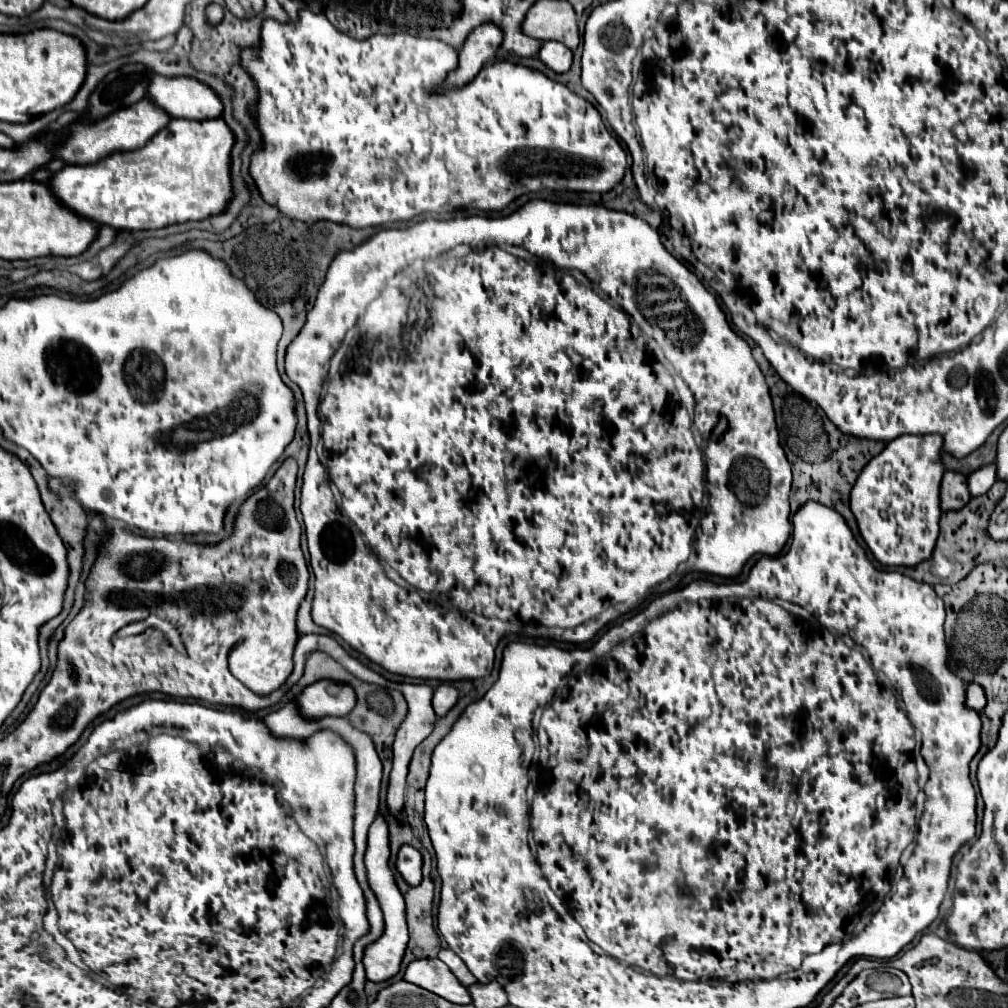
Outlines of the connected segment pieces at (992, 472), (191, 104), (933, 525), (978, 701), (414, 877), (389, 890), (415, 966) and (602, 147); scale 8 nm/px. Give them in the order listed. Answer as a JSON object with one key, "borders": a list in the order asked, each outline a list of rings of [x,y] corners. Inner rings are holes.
{"borders":[[[[986,465],[986,467],[980,467],[978,471],[974,471],[972,475],[968,475],[968,489],[970,489],[970,495],[972,497],[978,497],[978,495],[984,495],[996,481],[996,469],[994,465]]],[[[156,75],[146,93],[154,103],[158,103],[170,117],[184,117],[184,119],[216,119],[222,115],[222,101],[212,87],[194,79],[194,77],[164,77]]],[[[900,435],[860,471],[854,483],[856,487],[850,491],[850,509],[862,539],[880,565],[914,567],[932,557],[942,515],[940,481],[944,465],[940,463],[940,455],[940,435]]],[[[970,683],[968,689],[966,689],[966,707],[982,713],[984,711],[984,705],[986,705],[984,689],[980,685],[976,685],[976,683]]],[[[402,845],[396,855],[396,871],[408,885],[418,885],[422,881],[422,855],[414,847]]],[[[376,817],[376,821],[372,823],[370,831],[368,831],[368,847],[366,847],[366,855],[364,855],[364,863],[366,863],[366,875],[368,875],[368,883],[374,891],[374,895],[378,895],[378,903],[382,907],[384,913],[384,933],[380,935],[380,939],[376,939],[374,943],[366,945],[362,963],[366,967],[366,977],[374,983],[386,981],[390,977],[394,977],[400,971],[400,963],[406,951],[406,943],[408,943],[408,929],[406,929],[406,905],[402,899],[402,893],[396,887],[394,875],[388,867],[388,857],[390,857],[390,849],[388,849],[388,825],[382,817]]],[[[440,959],[412,961],[404,971],[404,981],[414,983],[426,991],[432,991],[440,995],[442,999],[456,1003],[456,1005],[472,1003],[468,989],[460,985],[460,981],[452,975],[448,965],[444,965]]],[[[300,11],[300,21],[298,23],[288,23],[288,25],[282,25],[282,23],[278,23],[278,21],[274,21],[274,19],[266,19],[264,21],[264,25],[262,25],[262,45],[258,47],[258,49],[246,49],[246,51],[242,51],[242,67],[246,69],[246,71],[250,71],[250,75],[252,75],[252,79],[256,81],[256,87],[258,87],[258,93],[260,93],[260,97],[258,97],[258,105],[256,105],[256,121],[258,121],[258,127],[260,127],[260,131],[262,131],[262,137],[264,137],[264,149],[262,151],[258,151],[254,157],[252,157],[252,165],[250,165],[250,175],[254,177],[254,181],[256,181],[256,185],[258,185],[258,191],[260,191],[260,195],[264,197],[264,201],[266,203],[270,203],[270,205],[278,205],[280,207],[280,211],[284,213],[284,215],[288,215],[290,219],[300,219],[300,221],[304,221],[304,223],[314,223],[314,221],[318,221],[318,219],[330,219],[330,221],[334,221],[334,223],[344,223],[344,225],[350,225],[350,227],[370,227],[370,225],[384,225],[384,223],[394,223],[394,221],[410,221],[410,219],[414,219],[416,215],[422,215],[422,213],[448,213],[448,211],[454,211],[454,209],[482,209],[482,211],[500,211],[500,209],[504,209],[510,201],[514,201],[516,197],[520,197],[520,195],[524,195],[526,191],[530,191],[530,193],[534,193],[534,191],[540,191],[542,187],[546,187],[546,189],[552,189],[552,191],[596,191],[596,193],[604,193],[604,191],[610,191],[616,183],[620,183],[622,181],[622,177],[624,177],[624,171],[626,171],[626,153],[624,153],[624,149],[622,149],[622,145],[618,143],[618,139],[616,137],[612,137],[610,135],[610,131],[606,129],[606,125],[602,123],[602,117],[600,117],[600,113],[586,101],[586,99],[582,99],[582,97],[578,97],[576,93],[572,93],[568,87],[564,87],[562,83],[554,83],[554,81],[550,81],[546,75],[542,75],[540,71],[534,71],[534,69],[528,69],[528,67],[524,67],[524,65],[516,65],[516,63],[510,63],[510,61],[500,61],[500,63],[494,63],[494,65],[486,65],[486,67],[482,67],[482,71],[466,85],[466,87],[462,87],[462,89],[454,89],[454,91],[442,91],[442,93],[436,93],[434,89],[438,87],[438,85],[442,85],[442,81],[444,81],[444,77],[446,77],[446,73],[448,71],[452,71],[454,67],[456,67],[456,51],[452,51],[452,49],[448,49],[446,45],[442,45],[442,43],[438,43],[438,45],[434,45],[434,43],[430,43],[428,39],[416,39],[416,37],[410,37],[410,35],[394,35],[394,37],[386,37],[386,35],[374,35],[374,37],[370,37],[370,39],[366,39],[366,41],[356,41],[356,39],[350,39],[348,35],[344,35],[344,33],[340,33],[324,15],[314,15],[314,13],[310,13],[310,11]],[[383,90],[383,96],[386,98],[378,98],[377,91]],[[337,135],[356,135],[356,139],[340,139]]]]}

